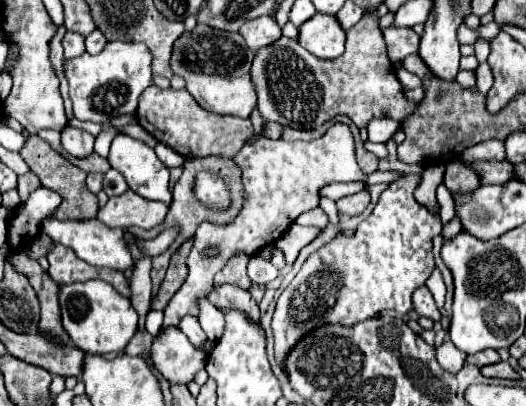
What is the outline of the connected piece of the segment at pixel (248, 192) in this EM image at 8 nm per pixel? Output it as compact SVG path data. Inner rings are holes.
M335 123L329 131L315 141L281 141L281 139L259 139L253 145L243 145L243 149L233 157L235 165L243 173L243 207L239 215L225 223L217 225L203 221L195 233L195 245L187 257L189 277L181 289L173 295L165 307L163 325L179 325L183 315L197 315L197 297L205 297L211 291L213 275L225 265L225 261L235 251L255 253L267 245L273 245L295 219L319 205L319 189L333 181L365 181L367 185L375 183L393 183L405 177L399 171L375 171L373 175L363 175L355 159L355 143L349 125ZM207 249L217 249L215 255L207 257Z

